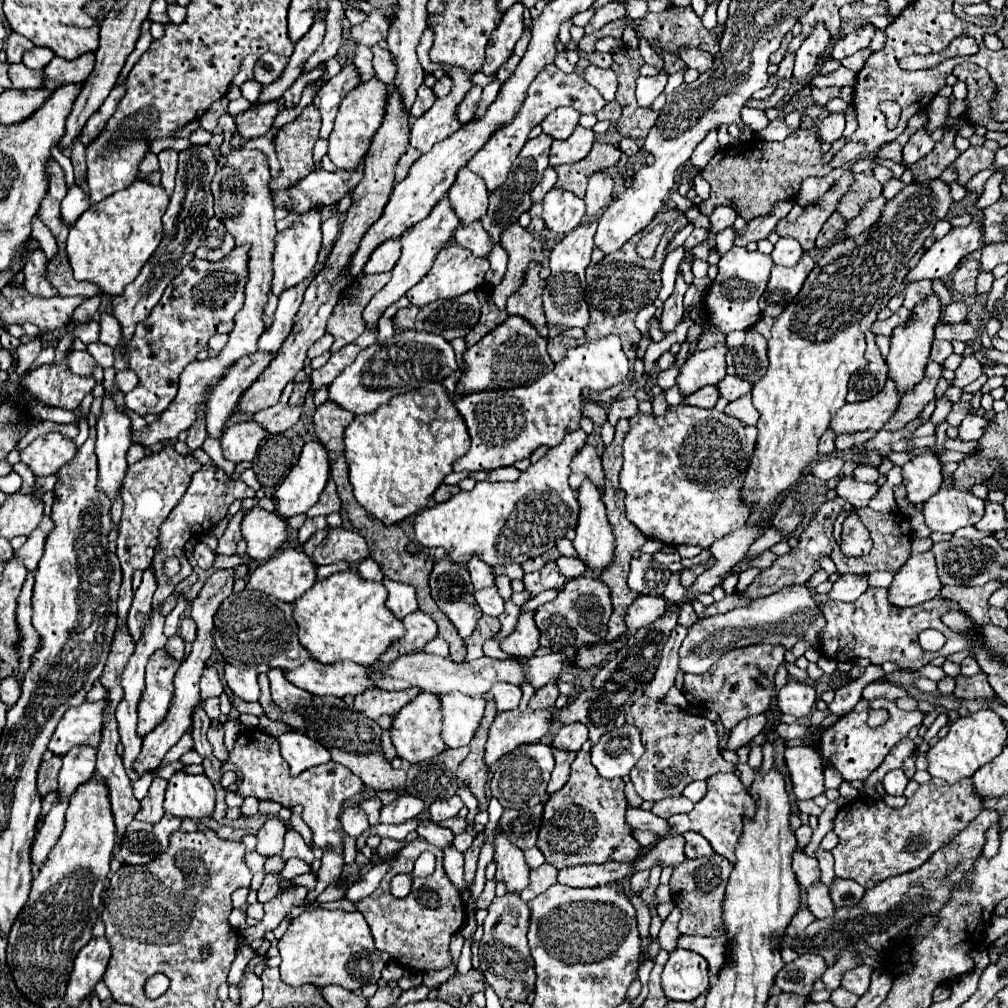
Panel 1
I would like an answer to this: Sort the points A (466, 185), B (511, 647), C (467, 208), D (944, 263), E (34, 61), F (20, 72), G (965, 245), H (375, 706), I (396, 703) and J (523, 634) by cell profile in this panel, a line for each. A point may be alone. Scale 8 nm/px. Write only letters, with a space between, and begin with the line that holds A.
A C
B J
D G
E
F
H I

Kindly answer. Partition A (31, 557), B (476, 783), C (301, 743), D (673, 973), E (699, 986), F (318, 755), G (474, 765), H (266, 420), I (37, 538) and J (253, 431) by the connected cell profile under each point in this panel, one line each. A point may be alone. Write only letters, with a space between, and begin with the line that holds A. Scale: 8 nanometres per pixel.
A I
B G
C F
D E
H
J

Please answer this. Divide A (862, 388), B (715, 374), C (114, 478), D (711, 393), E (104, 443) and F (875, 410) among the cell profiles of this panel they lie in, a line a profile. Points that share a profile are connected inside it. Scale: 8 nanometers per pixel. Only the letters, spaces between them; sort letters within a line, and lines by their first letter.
A
B
C E
D
F

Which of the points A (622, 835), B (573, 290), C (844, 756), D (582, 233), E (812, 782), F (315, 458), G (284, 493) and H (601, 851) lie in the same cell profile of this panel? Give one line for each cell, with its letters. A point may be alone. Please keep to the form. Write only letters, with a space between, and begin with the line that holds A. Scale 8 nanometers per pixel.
A H
B D
C
E
F G

